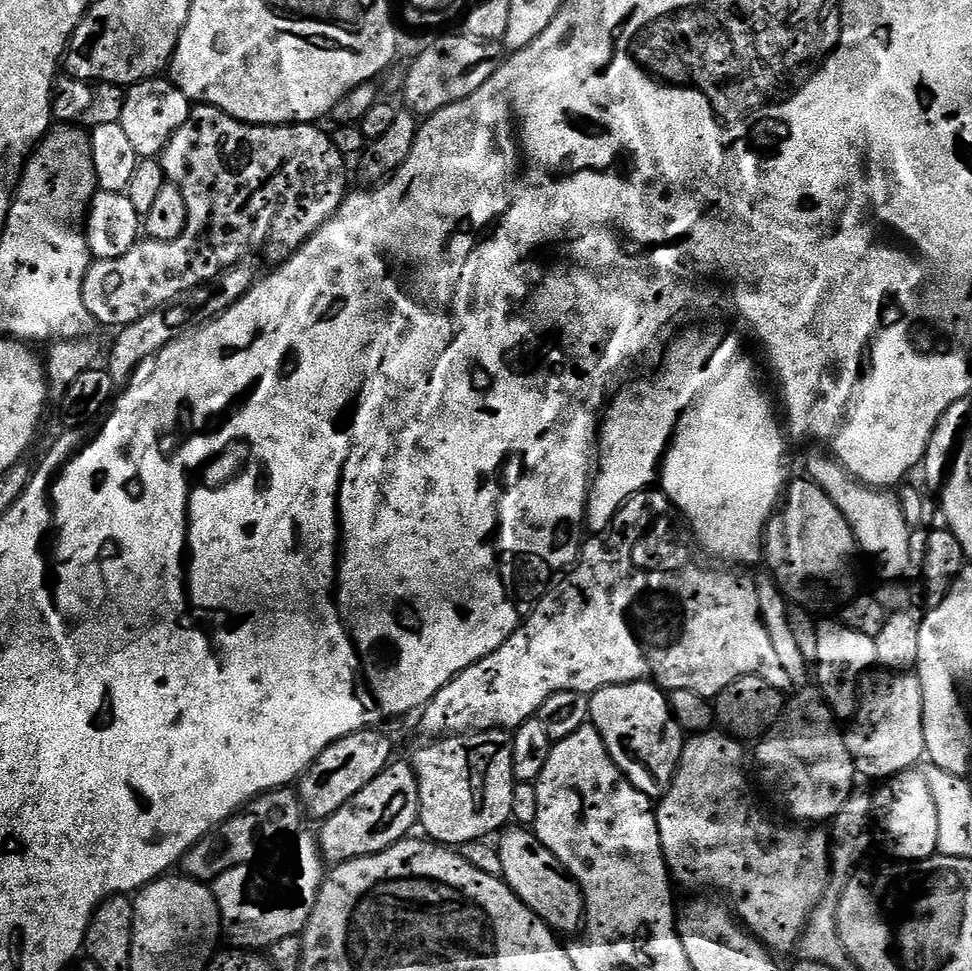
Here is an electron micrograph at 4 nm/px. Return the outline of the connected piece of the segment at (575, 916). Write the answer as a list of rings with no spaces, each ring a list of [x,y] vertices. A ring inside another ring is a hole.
[[[524,826],[505,827],[499,833],[498,839],[502,858],[502,880],[508,885],[513,897],[519,900],[539,923],[548,925],[553,932],[579,933],[584,923],[584,896],[554,853],[537,838],[535,831]]]

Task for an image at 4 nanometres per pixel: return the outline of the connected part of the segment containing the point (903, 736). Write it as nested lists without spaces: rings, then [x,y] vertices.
[[[872,670],[859,681],[856,713],[844,732],[846,750],[861,777],[889,780],[925,759],[922,730],[922,686],[914,674]]]

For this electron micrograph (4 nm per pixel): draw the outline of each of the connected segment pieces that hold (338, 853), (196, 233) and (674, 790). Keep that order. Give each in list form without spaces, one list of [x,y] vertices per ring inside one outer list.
[[[389,763],[382,774],[374,778],[374,782],[362,786],[362,790],[358,790],[358,794],[354,794],[346,806],[334,810],[334,814],[327,816],[319,825],[320,855],[329,865],[344,864],[360,856],[378,854],[405,839],[411,833],[408,831],[417,827],[420,799],[416,771],[412,769],[411,763],[396,763]]]
[[[207,106],[193,107],[190,118],[182,126],[182,130],[178,130],[178,134],[174,134],[174,138],[164,148],[162,163],[165,177],[171,183],[177,184],[182,190],[182,196],[186,198],[186,210],[188,211],[186,230],[182,230],[182,234],[178,234],[178,238],[174,238],[170,242],[158,242],[157,240],[141,238],[136,241],[134,246],[130,246],[130,250],[126,250],[126,254],[122,254],[122,258],[93,259],[92,263],[88,265],[86,282],[82,284],[82,298],[86,302],[86,310],[90,310],[90,314],[96,320],[97,325],[104,327],[105,324],[106,327],[112,328],[111,330],[125,328],[130,322],[138,322],[138,318],[146,318],[146,314],[150,314],[159,308],[165,308],[165,306],[179,300],[188,292],[194,291],[198,286],[211,284],[214,277],[222,275],[236,264],[241,264],[243,260],[256,254],[252,252],[266,247],[267,244],[280,255],[280,258],[293,256],[338,211],[345,196],[349,195],[350,192],[350,187],[348,188],[349,161],[340,153],[338,146],[334,146],[331,135],[327,131],[324,133],[320,126],[315,123],[293,124],[291,126],[243,124],[230,114]]]
[[[709,730],[693,735],[687,741],[680,755],[680,764],[676,767],[676,773],[668,792],[659,797],[656,808],[656,821],[658,822],[658,834],[664,851],[664,861],[668,863],[669,873],[677,885],[684,888],[713,888],[716,892],[725,892],[728,895],[727,903],[734,913],[737,921],[751,935],[755,936],[769,952],[779,954],[795,949],[799,945],[800,937],[804,935],[804,929],[808,926],[808,919],[812,917],[812,911],[816,905],[825,899],[824,891],[828,888],[828,876],[830,877],[830,836],[827,831],[823,832],[820,826],[797,826],[795,823],[775,824],[767,820],[762,813],[756,809],[752,796],[748,793],[748,776],[744,773],[744,748],[737,737],[723,730]]]

